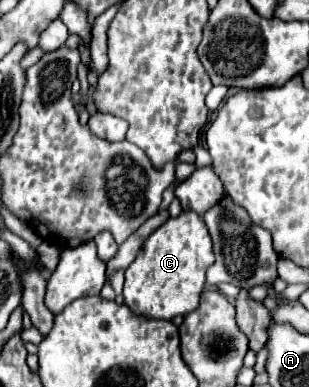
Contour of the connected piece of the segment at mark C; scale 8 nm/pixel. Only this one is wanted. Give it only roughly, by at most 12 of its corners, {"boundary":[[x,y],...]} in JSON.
{"boundary":[[168,218],[126,268],[134,316],[196,310],[214,262],[202,218]]}

